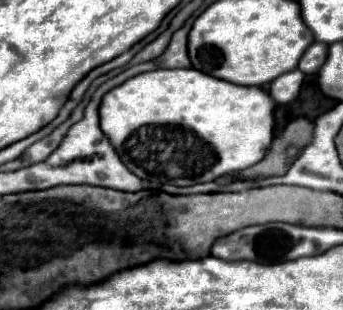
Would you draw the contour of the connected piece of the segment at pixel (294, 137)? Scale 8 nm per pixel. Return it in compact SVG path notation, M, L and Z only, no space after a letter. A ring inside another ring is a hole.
M305 116L293 118L283 132L273 140L267 156L257 162L255 166L241 172L243 178L263 178L263 176L277 176L285 174L291 166L291 162L301 154L305 144L311 144L313 140L313 122Z

